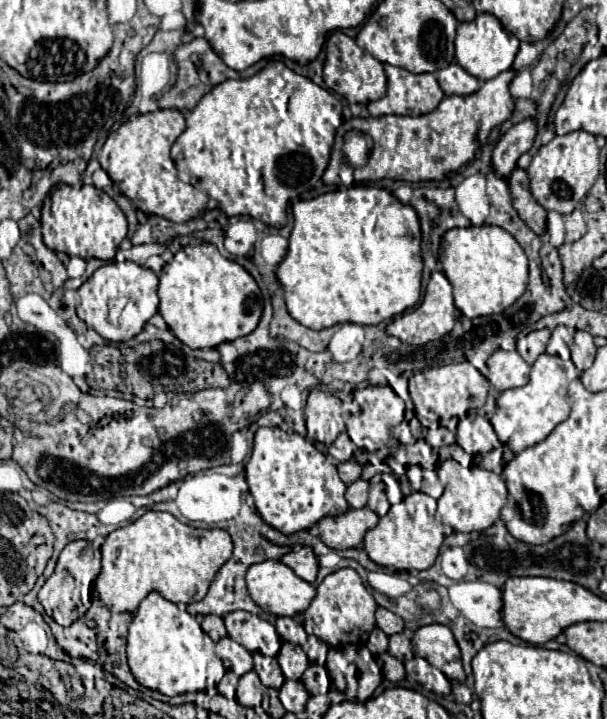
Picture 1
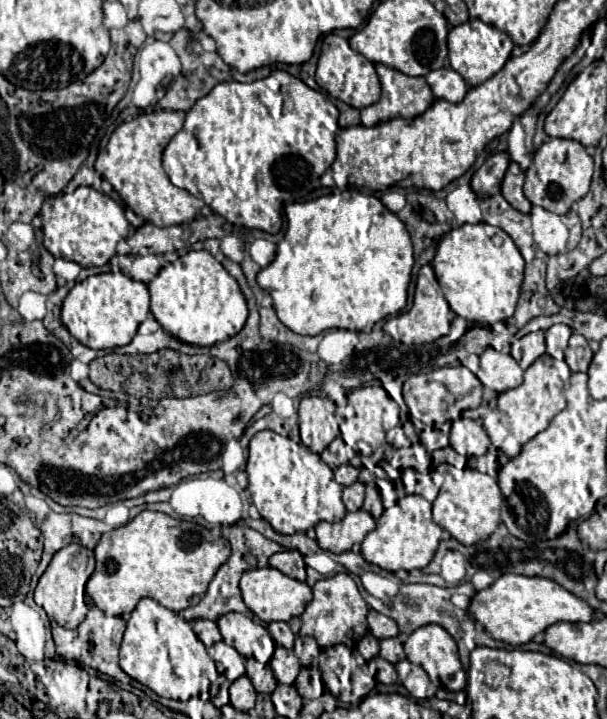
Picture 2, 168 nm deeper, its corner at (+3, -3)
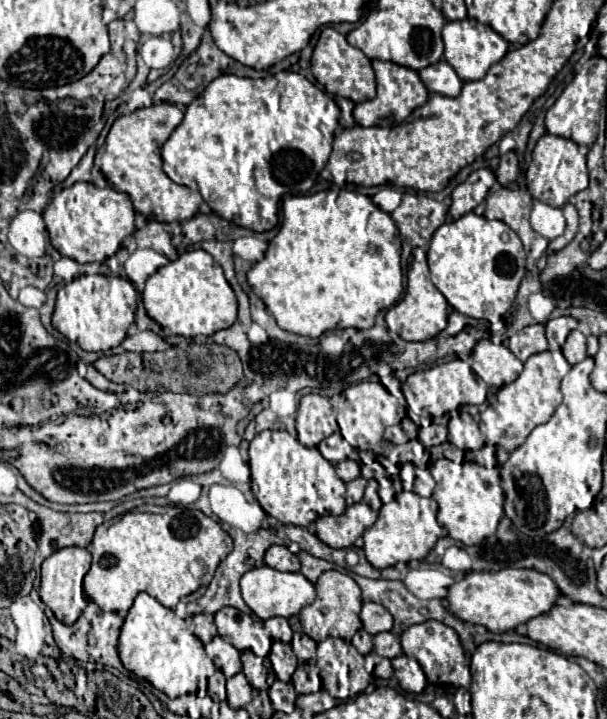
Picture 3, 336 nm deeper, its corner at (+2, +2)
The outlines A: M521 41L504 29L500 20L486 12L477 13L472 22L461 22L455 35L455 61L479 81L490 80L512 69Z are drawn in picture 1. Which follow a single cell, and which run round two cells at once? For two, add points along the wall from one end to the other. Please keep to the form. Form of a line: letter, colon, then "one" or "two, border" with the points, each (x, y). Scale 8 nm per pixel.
A: one

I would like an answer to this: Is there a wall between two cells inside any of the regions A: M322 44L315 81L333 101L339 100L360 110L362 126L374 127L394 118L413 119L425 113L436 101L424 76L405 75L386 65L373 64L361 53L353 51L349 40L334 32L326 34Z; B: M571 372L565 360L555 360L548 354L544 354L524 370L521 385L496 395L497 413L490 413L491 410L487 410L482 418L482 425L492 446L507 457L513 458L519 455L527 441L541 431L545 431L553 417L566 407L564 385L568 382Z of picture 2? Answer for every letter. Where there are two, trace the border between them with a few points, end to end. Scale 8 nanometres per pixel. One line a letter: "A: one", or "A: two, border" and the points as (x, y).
A: two, border (375, 64), (380, 96), (375, 102), (363, 106), (360, 110)
B: one

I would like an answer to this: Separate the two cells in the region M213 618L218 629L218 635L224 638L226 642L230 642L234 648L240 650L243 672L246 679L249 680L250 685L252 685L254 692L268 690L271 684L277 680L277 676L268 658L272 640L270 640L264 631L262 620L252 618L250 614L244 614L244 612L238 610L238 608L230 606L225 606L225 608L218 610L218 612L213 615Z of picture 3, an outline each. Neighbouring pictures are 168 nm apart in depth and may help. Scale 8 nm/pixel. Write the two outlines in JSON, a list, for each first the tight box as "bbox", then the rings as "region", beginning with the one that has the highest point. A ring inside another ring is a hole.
[{"bbox":[213,606,272,657],"region":[[[225,606],[213,618],[220,635],[240,652],[252,651],[256,656],[268,657],[272,640],[264,631],[264,624],[238,608]]]},{"bbox":[241,651,277,692],"region":[[[252,651],[241,652],[241,662],[246,679],[254,692],[268,690],[277,680],[276,673],[268,657],[256,656]]]}]

